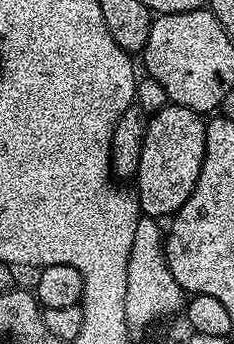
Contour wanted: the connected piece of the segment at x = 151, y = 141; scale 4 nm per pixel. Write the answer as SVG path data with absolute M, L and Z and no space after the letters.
M163 105L151 114L146 127L146 139L142 139L142 159L134 178L134 196L140 202L140 212L145 217L168 219L175 215L190 199L202 171L202 159L206 151L206 121L201 114L181 105Z

